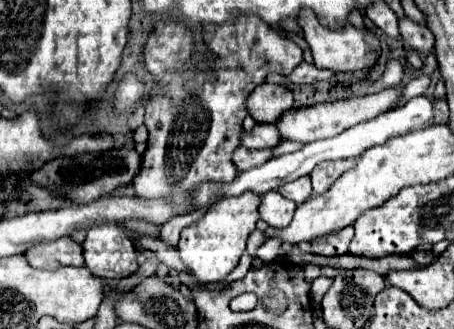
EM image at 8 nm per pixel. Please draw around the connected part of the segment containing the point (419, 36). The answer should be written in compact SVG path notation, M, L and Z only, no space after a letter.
M406 17L400 19L400 35L406 41L406 45L420 55L428 55L434 49L434 35L428 27L416 25L414 21L408 21Z

